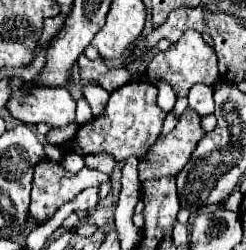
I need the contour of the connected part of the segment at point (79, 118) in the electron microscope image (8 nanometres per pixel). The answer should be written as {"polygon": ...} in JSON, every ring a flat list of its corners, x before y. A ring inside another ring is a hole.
{"polygon":[[78,99,76,101,76,123,82,125,88,119,92,119,92,111,90,111,90,107,88,107,88,103,84,99]]}

